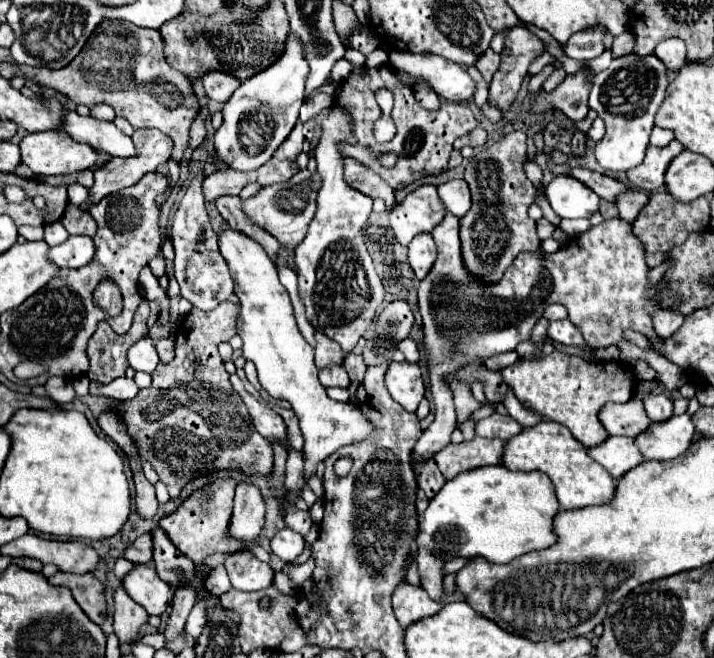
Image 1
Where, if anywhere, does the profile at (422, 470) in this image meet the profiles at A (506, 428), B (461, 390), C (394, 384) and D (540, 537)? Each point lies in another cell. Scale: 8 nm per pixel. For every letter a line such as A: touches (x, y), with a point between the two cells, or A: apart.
A: apart
B: apart
C: apart
D: touches (438, 489)

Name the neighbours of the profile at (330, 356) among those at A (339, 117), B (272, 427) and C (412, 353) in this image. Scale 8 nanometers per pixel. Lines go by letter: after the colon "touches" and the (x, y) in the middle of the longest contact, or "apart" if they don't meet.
A: touches (332, 340)
B: apart
C: apart

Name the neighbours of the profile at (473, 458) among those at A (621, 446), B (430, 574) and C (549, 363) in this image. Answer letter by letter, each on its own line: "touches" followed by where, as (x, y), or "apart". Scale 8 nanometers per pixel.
A: apart
B: apart
C: apart

